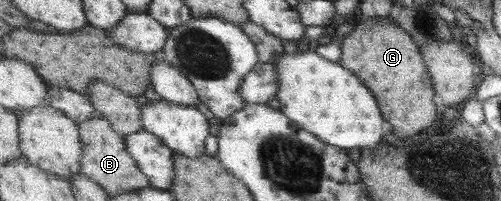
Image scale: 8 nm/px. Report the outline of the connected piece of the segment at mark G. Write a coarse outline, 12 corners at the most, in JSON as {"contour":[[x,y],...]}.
{"contour":[[365,16],[339,62],[379,99],[399,139],[439,117],[420,45]]}

